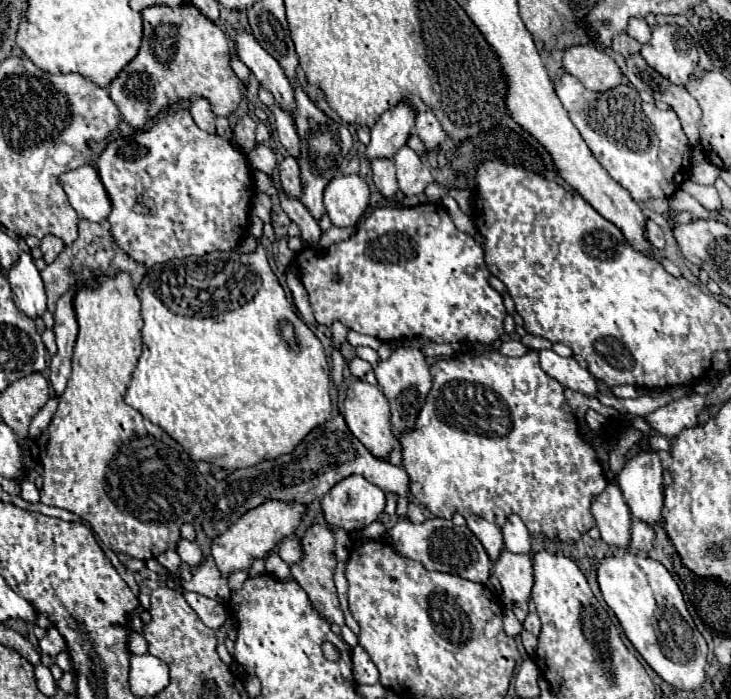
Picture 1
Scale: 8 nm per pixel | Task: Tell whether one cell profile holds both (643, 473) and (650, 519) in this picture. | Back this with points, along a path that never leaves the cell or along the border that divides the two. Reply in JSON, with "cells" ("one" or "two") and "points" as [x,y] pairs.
{"cells":"one","points":[[643,489]]}

